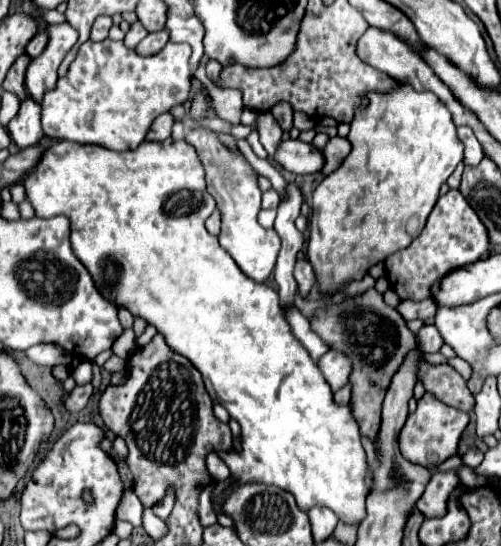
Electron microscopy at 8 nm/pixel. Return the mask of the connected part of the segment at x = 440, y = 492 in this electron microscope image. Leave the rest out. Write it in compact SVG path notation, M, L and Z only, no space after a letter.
M435 471L425 493L417 499L417 509L425 517L443 517L447 513L447 503L451 491L459 485L457 473L441 473Z

